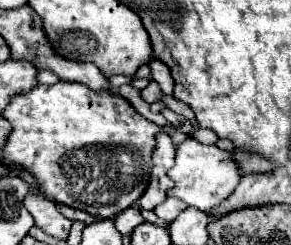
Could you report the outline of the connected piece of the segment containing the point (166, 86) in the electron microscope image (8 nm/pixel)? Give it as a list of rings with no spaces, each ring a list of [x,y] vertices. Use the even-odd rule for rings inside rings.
[[[152,59],[148,65],[152,71],[152,79],[160,83],[162,92],[165,95],[173,96],[174,81],[170,69],[166,65],[162,65],[162,61],[158,61],[158,59]]]

